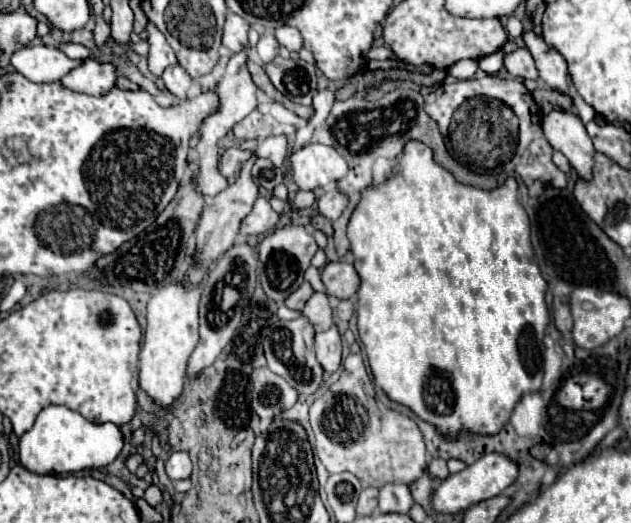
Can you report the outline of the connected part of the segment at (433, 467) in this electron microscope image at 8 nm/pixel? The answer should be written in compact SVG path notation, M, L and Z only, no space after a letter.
M430 458L428 462L428 472L438 476L438 478L446 478L448 476L448 468L446 468L446 462L442 458Z

